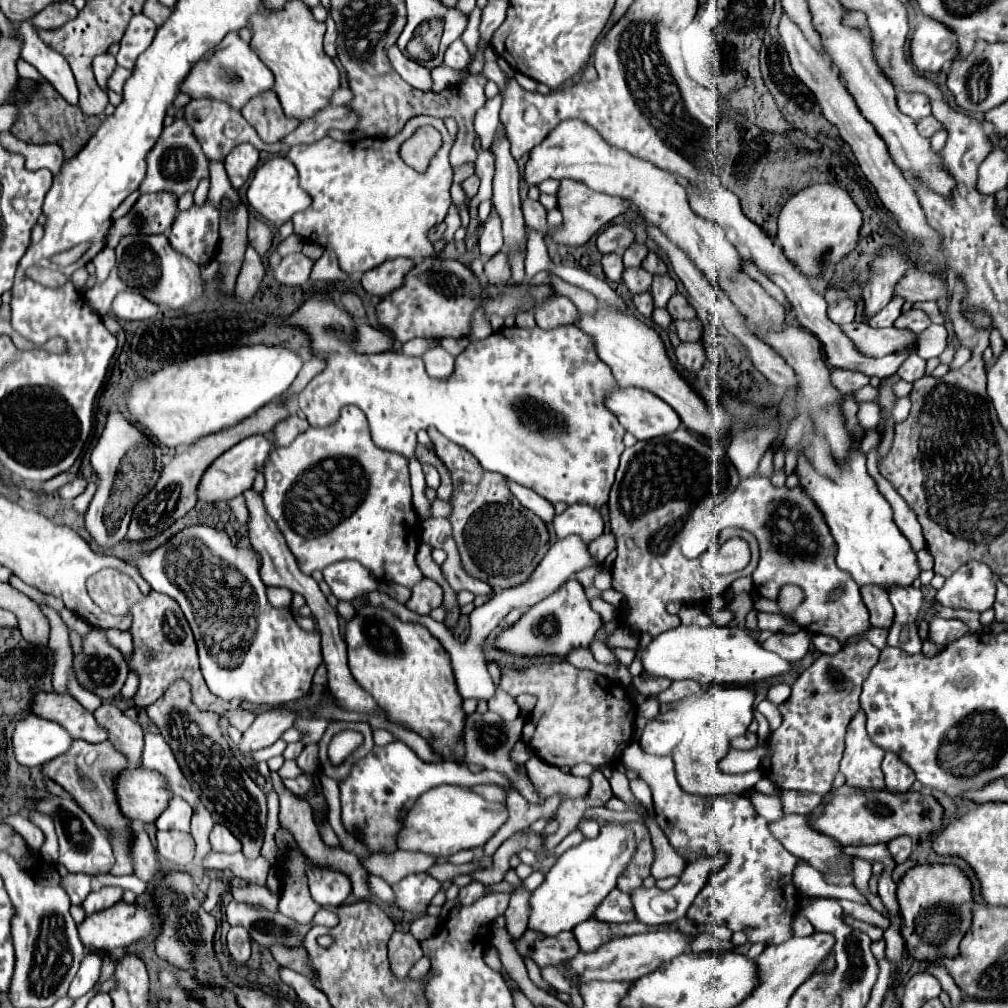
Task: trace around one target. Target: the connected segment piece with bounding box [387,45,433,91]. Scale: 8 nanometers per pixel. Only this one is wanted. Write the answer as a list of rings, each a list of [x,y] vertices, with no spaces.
[[[393,45],[389,51],[387,51],[389,59],[391,59],[391,65],[395,67],[395,71],[415,89],[419,91],[429,91],[431,85],[433,85],[433,79],[431,79],[431,71],[415,61],[411,61],[409,57],[405,57],[397,45]]]

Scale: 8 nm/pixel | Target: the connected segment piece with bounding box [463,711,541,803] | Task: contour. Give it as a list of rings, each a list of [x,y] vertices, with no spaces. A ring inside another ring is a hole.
[[[487,711],[485,715],[479,715],[479,713],[471,713],[465,721],[465,763],[479,763],[483,765],[485,769],[495,769],[495,771],[501,771],[505,775],[509,775],[513,779],[513,787],[531,803],[539,803],[539,795],[537,791],[533,789],[531,781],[527,777],[521,777],[515,773],[515,767],[517,763],[513,763],[509,759],[509,751],[511,747],[519,741],[519,735],[521,735],[521,729],[523,729],[523,721],[521,719],[515,719],[515,721],[503,721],[499,715]]]

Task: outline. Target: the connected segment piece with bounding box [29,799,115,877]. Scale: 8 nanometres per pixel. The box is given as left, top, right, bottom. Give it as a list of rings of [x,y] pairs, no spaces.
[[[73,799],[39,801],[29,807],[53,815],[57,839],[59,839],[59,863],[69,873],[87,873],[87,875],[95,877],[95,875],[107,875],[111,871],[111,867],[115,865],[115,855],[113,855],[107,835],[95,825],[95,821]]]

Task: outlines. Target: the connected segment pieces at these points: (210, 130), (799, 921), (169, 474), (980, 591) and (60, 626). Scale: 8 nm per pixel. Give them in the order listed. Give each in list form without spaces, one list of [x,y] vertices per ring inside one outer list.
[[[191,99],[185,107],[183,107],[183,119],[187,121],[187,125],[193,129],[193,137],[199,141],[203,153],[209,159],[217,159],[223,161],[227,157],[227,153],[231,153],[237,145],[241,143],[251,143],[255,145],[259,151],[265,149],[267,145],[259,139],[257,131],[243,119],[243,115],[231,107],[227,107],[227,103],[223,101],[215,101],[215,99]]]
[[[801,915],[795,917],[795,921],[793,921],[793,935],[803,937],[803,935],[811,935],[813,931],[815,931],[813,925],[805,917],[801,917]]]
[[[267,403],[263,409],[259,409],[259,413],[255,413],[255,417],[247,417],[247,421],[241,421],[239,425],[231,427],[231,429],[223,429],[215,435],[207,435],[203,439],[199,439],[197,443],[189,445],[187,449],[181,449],[179,453],[175,453],[175,457],[163,465],[161,475],[155,483],[155,487],[133,507],[133,515],[131,515],[131,523],[129,523],[129,531],[127,531],[127,541],[129,543],[143,543],[159,533],[163,533],[167,527],[171,527],[177,519],[185,517],[197,503],[195,499],[195,489],[199,485],[199,477],[205,473],[205,469],[227,449],[231,449],[233,445],[237,445],[239,441],[251,437],[251,435],[267,435],[273,425],[277,425],[281,419],[285,419],[289,415],[289,407],[287,403]]]
[[[969,561],[957,569],[937,591],[935,601],[945,607],[971,609],[983,613],[993,607],[995,601],[995,573],[979,561]]]
[[[41,605],[41,611],[49,619],[51,625],[51,635],[49,635],[49,649],[55,655],[55,665],[53,665],[53,689],[55,693],[67,693],[67,677],[71,671],[71,661],[73,661],[73,649],[69,641],[69,629],[61,621],[61,615],[49,607]]]

